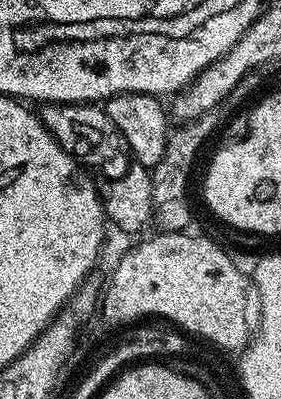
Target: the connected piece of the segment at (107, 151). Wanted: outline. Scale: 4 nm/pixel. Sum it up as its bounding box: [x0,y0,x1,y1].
[42,103,129,175]

